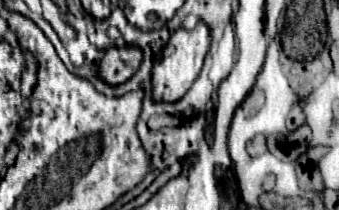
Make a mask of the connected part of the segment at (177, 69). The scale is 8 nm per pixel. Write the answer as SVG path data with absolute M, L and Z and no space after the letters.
M202 20L196 24L194 30L186 30L186 28L178 28L168 44L164 46L162 54L154 60L154 70L152 70L152 98L158 102L176 102L180 100L188 88L192 86L192 82L196 80L196 76L200 74L204 56L210 48L210 28L208 24L204 24Z

